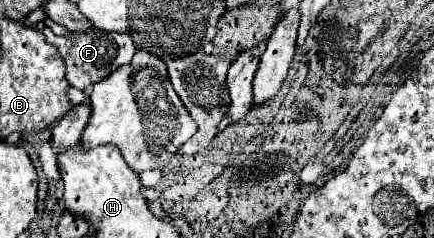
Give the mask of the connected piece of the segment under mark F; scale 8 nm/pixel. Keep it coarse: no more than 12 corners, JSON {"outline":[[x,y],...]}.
{"outline":[[91,27],[57,37],[69,85],[87,91],[137,51],[129,33]]}

